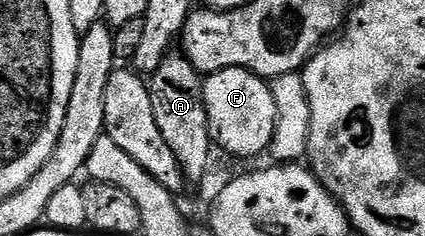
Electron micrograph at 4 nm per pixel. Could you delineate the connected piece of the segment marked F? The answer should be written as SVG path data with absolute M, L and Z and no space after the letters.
M231 67L208 74L203 81L209 135L214 146L233 157L257 157L273 142L277 112L270 82L251 71Z

